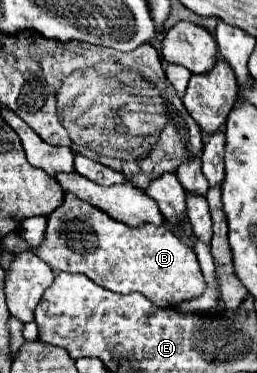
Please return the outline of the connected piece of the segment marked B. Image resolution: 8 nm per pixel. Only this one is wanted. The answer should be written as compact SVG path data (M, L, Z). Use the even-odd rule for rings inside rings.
M66 194L64 204L48 216L44 240L32 254L56 272L86 274L92 282L118 294L140 292L160 308L172 308L182 298L194 298L204 290L204 278L194 250L174 232L156 224L136 228L122 224L74 194Z

